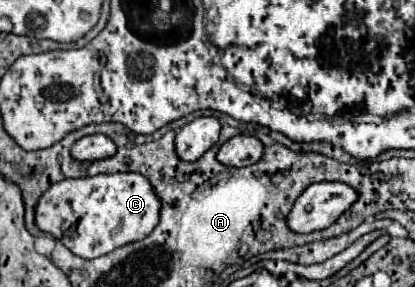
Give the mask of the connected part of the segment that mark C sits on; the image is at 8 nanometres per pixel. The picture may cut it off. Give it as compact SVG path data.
M137 172L61 180L39 198L35 210L37 228L53 234L81 258L99 258L119 246L143 240L159 224L159 218L161 200L151 182Z

